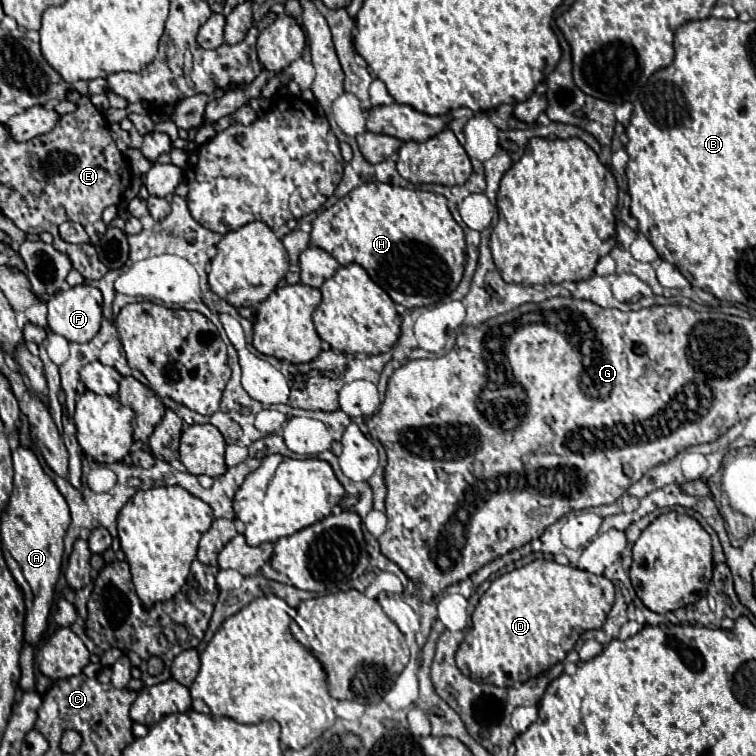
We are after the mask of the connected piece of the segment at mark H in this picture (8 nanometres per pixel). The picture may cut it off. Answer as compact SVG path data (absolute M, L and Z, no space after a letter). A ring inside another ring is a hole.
M363 183L333 207L325 209L313 221L311 243L331 253L341 265L357 263L387 295L407 307L429 307L447 299L463 277L465 265L465 233L447 209L443 195L420 189L403 189L389 183Z

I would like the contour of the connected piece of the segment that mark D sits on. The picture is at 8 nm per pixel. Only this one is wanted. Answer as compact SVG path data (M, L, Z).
M535 559L533 563L501 575L479 599L473 611L473 625L467 631L457 651L457 667L475 683L497 687L511 687L517 681L527 681L555 663L563 661L575 647L581 633L601 629L613 605L613 583L603 575L593 575L569 565L559 565L549 559Z

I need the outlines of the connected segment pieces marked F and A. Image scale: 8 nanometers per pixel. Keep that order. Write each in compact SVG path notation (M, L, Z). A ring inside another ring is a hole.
M77 285L53 295L47 303L47 321L53 333L63 335L67 341L87 343L101 325L103 297L91 285Z
M17 447L13 453L13 493L7 503L7 509L1 513L1 543L5 563L23 593L25 599L25 643L37 647L43 631L47 629L47 617L53 603L53 591L61 573L61 557L63 557L63 537L71 523L69 507L51 481L51 477L43 471L37 455L31 449Z

